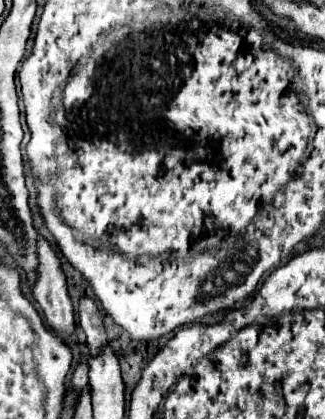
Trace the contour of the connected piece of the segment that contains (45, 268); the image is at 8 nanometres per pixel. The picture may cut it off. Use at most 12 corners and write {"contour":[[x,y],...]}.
{"contour":[[39,236],[39,282],[33,296],[57,334],[73,336],[77,322],[65,274]]}

